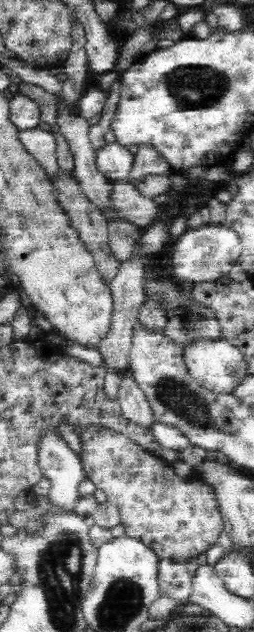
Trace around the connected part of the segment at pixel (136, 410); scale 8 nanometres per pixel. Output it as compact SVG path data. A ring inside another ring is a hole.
M125 372L121 378L116 397L123 408L124 415L131 422L147 428L155 422L150 401L131 372Z

